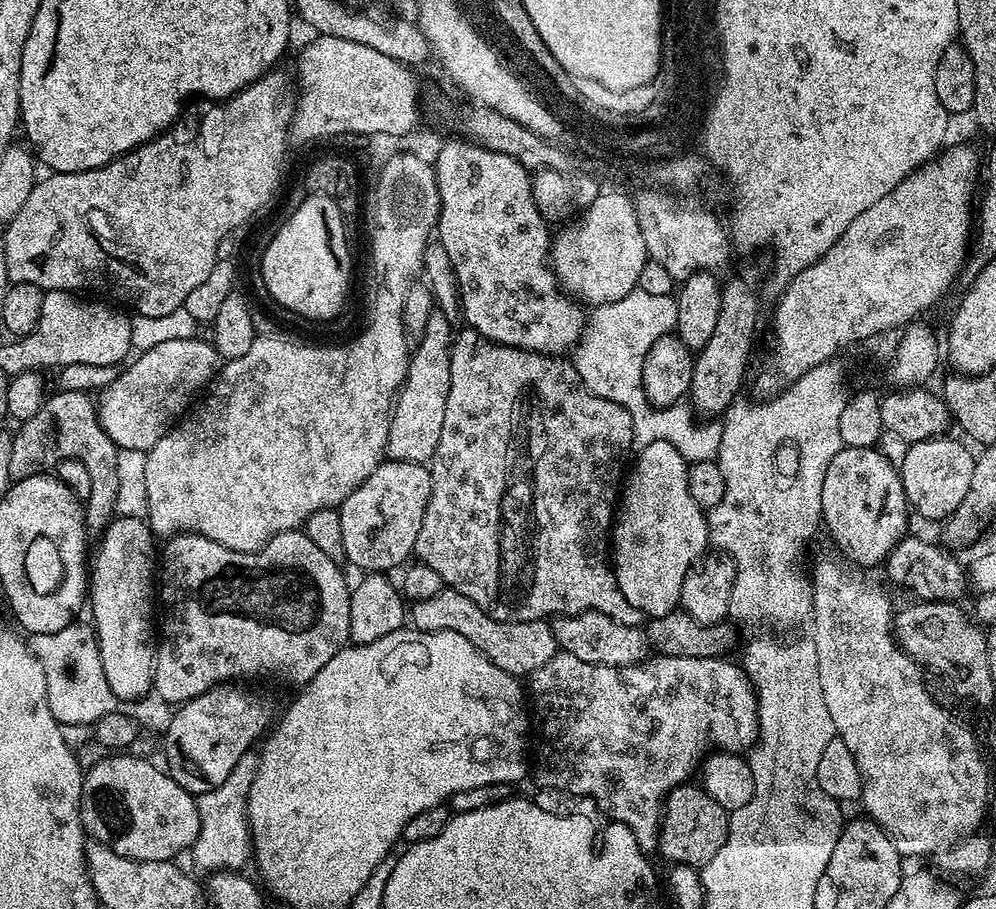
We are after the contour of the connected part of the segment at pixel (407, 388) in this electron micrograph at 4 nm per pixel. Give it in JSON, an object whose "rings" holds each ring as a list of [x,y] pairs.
{"rings":[[[439,310],[430,314],[422,342],[411,349],[406,378],[396,402],[392,405],[392,421],[388,427],[387,459],[428,464],[438,438],[442,438],[442,422],[446,419],[446,398],[450,398],[450,354],[454,339],[454,325]]]}

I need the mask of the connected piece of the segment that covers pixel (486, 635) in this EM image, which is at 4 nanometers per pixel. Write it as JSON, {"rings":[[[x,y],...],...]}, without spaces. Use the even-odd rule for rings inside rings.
{"rings":[[[447,586],[441,588],[438,594],[417,600],[411,605],[410,624],[420,632],[450,630],[454,634],[462,634],[462,638],[468,639],[491,664],[517,678],[531,677],[538,666],[546,666],[546,662],[550,662],[550,658],[554,658],[558,651],[551,623],[547,619],[508,624],[504,620],[490,618],[490,614],[470,602],[466,594],[458,594]]]}

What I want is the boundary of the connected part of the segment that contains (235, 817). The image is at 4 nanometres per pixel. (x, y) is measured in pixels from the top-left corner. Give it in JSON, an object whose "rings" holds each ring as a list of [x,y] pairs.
{"rings":[[[255,751],[242,754],[238,764],[230,770],[222,786],[214,790],[199,793],[196,801],[200,829],[196,841],[190,849],[190,857],[204,874],[211,874],[221,869],[240,870],[250,860],[250,833],[248,831],[248,795],[254,782],[254,774],[260,765]]]}

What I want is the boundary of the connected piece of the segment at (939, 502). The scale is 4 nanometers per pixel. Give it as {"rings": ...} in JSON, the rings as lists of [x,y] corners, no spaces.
{"rings":[[[941,436],[911,444],[898,466],[909,507],[932,520],[951,517],[969,492],[975,455],[962,443]]]}

